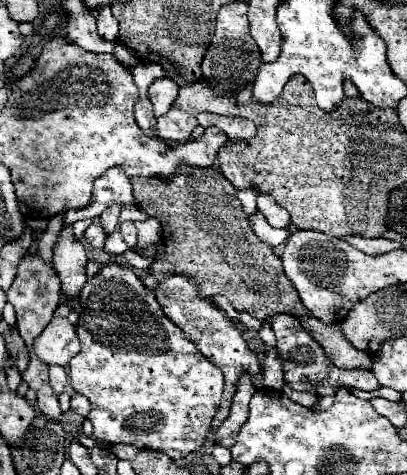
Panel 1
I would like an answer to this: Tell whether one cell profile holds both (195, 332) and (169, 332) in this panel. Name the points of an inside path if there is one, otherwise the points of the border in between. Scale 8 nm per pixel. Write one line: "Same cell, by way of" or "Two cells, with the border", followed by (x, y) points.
Two cells, with the border (156, 295), (164, 314), (171, 321), (177, 323), (184, 336), (190, 342), (193, 342), (196, 348), (208, 360), (212, 361), (212, 364), (218, 365)

